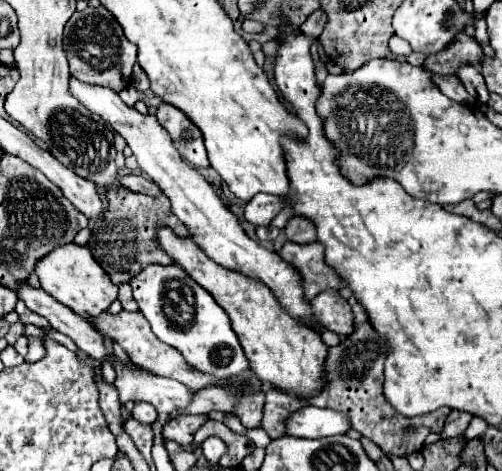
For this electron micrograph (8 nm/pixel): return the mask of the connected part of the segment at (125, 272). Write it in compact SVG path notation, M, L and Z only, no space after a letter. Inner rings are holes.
M124 186L106 190L106 210L94 224L92 238L88 242L90 252L98 260L98 264L108 272L114 284L128 282L134 274L138 274L148 264L172 264L172 260L160 250L156 242L156 226L166 224L176 230L176 234L186 234L186 226L172 214L172 206L166 196L154 198L140 192L132 192Z

